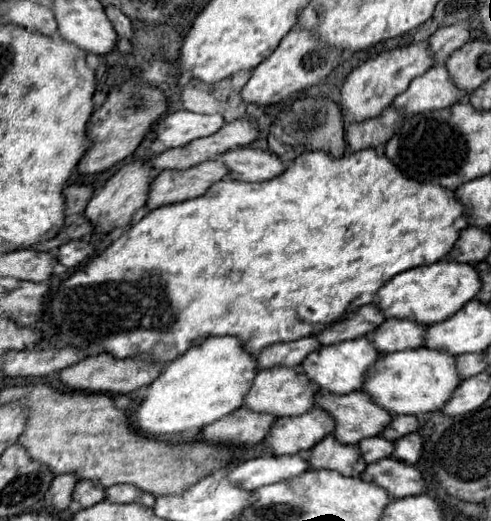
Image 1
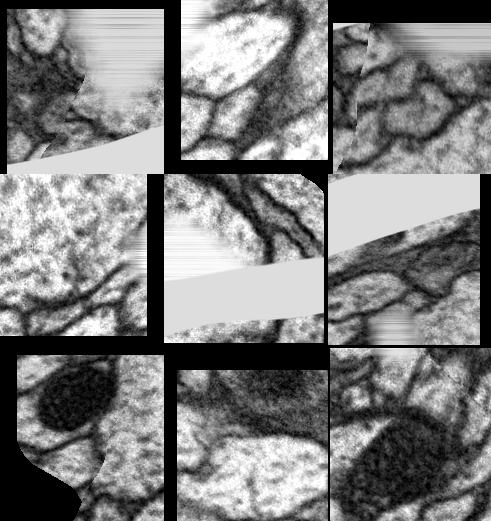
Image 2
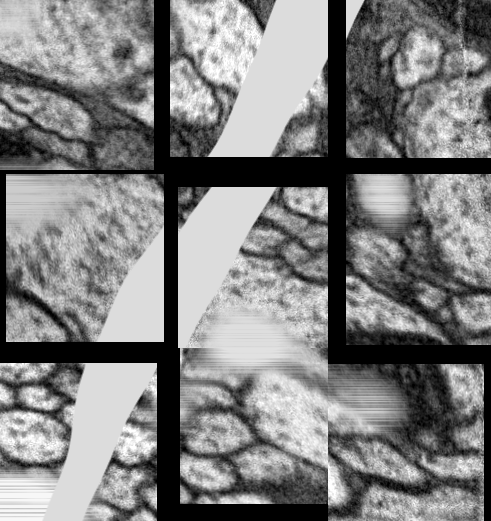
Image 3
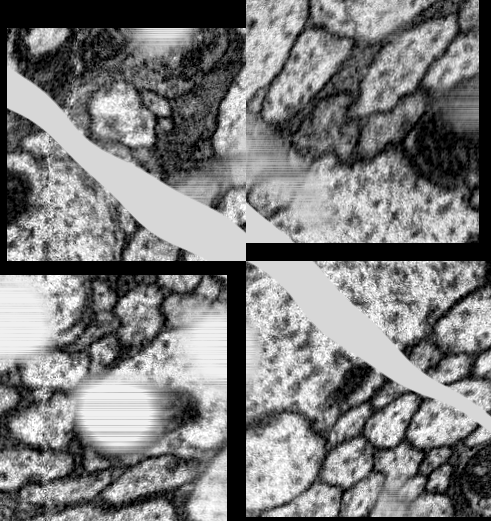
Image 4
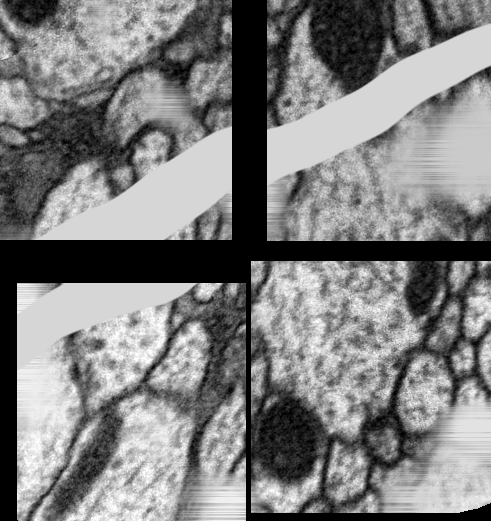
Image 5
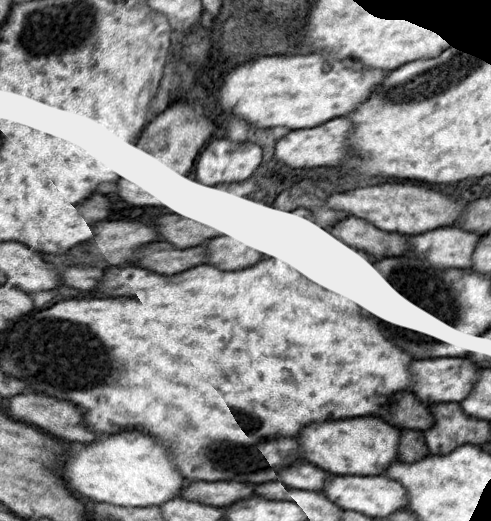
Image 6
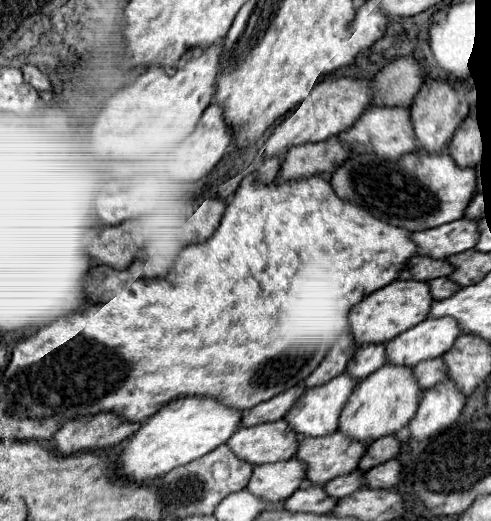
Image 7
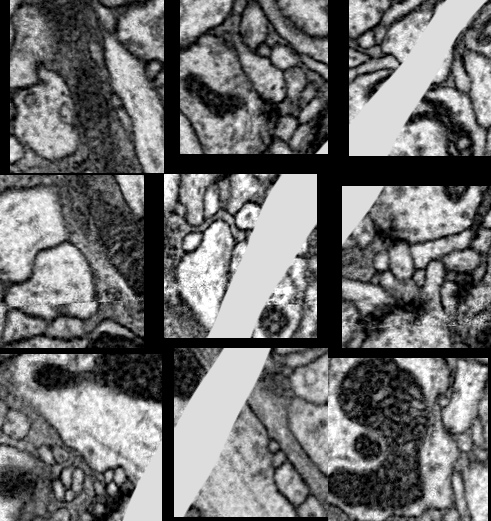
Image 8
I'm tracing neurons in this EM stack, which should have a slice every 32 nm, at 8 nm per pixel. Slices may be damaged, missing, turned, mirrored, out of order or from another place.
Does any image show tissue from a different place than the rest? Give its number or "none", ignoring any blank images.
8

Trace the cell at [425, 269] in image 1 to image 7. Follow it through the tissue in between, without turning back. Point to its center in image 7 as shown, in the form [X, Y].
[403, 303]

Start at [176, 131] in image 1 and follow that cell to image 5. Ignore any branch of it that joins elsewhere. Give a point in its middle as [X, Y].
[149, 157]

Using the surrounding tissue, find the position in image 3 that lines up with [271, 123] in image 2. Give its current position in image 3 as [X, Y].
[281, 497]

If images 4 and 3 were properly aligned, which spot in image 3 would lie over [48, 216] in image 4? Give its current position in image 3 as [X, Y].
[474, 130]

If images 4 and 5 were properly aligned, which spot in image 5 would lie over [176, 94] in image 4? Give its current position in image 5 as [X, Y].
[15, 159]

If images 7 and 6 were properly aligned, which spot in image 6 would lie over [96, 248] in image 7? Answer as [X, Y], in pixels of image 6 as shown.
[167, 229]

